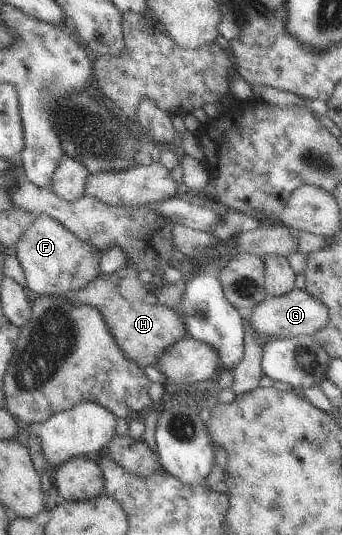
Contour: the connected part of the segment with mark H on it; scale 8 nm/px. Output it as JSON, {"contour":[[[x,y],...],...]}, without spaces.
{"contour":[[[119,269],[119,272],[108,275],[99,272],[85,288],[74,292],[73,306],[95,306],[101,312],[113,340],[123,350],[125,358],[141,366],[153,367],[153,364],[157,364],[159,358],[163,356],[165,348],[173,346],[175,342],[187,336],[187,330],[183,328],[183,322],[177,316],[177,311],[150,300],[150,286],[143,283],[138,276],[133,278],[127,276],[129,276],[127,270],[121,272]]]}

